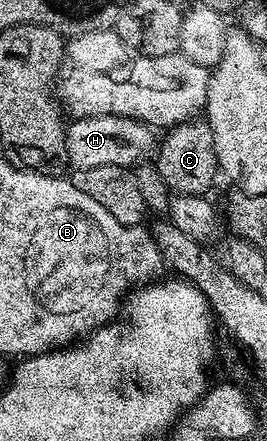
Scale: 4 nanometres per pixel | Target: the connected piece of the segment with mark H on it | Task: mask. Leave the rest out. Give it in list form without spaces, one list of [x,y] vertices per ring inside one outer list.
[[[79,116],[66,125],[66,163],[71,169],[92,170],[92,166],[120,166],[130,168],[141,156],[146,156],[156,144],[150,125],[123,116]]]

